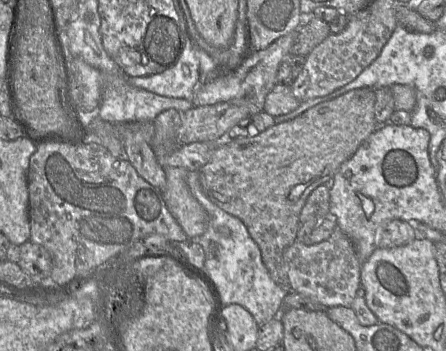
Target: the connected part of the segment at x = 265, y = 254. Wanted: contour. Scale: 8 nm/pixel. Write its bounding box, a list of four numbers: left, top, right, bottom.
[198,89,380,292]

